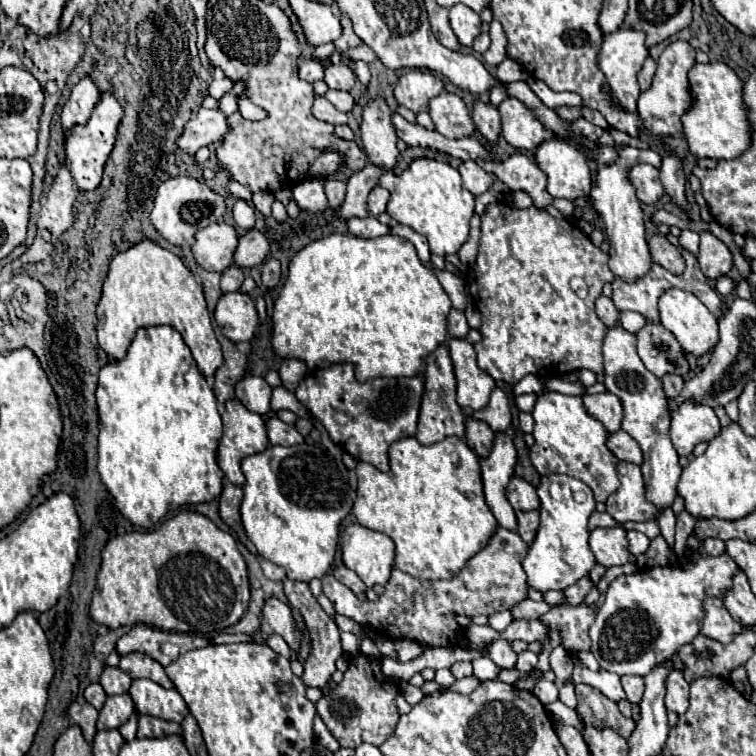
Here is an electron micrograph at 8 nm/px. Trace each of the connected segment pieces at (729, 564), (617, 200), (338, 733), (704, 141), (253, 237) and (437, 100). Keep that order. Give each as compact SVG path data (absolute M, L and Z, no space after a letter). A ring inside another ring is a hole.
M692 555L692 559L684 567L650 567L632 575L616 577L604 597L604 605L596 613L596 621L590 625L592 647L590 653L596 657L602 669L616 675L646 675L658 659L670 659L682 645L690 643L700 633L702 621L702 599L706 597L722 597L726 589L730 589L730 575L738 571L738 565L728 557L700 557Z
M614 145L616 149L616 161L598 169L596 179L590 189L590 197L594 201L594 207L598 215L604 219L606 235L610 241L610 269L616 277L622 277L626 281L634 281L650 269L650 253L644 237L644 219L642 219L642 209L640 201L636 197L636 187L628 179L628 171L632 165L638 163L650 163L654 167L660 167L660 155L652 149L636 149L630 145Z
M358 655L350 661L348 671L344 673L344 681L334 689L328 691L318 703L318 713L324 719L330 733L336 737L336 741L342 747L352 749L352 713L356 713L356 723L360 731L360 741L370 741L374 745L380 745L396 727L398 723L398 709L394 705L394 697L398 693L398 687L392 679L384 677L380 671L380 661ZM384 729L384 733L382 733Z
M696 63L688 71L688 81L692 105L682 115L682 127L690 153L716 161L738 157L750 145L750 125L742 103L742 81L726 63Z
M250 229L246 235L240 237L238 251L234 253L234 263L238 267L254 267L260 265L268 253L270 253L268 237L258 229Z
M444 91L442 95L434 97L428 107L430 107L428 113L440 135L448 139L462 139L462 137L474 135L476 125L470 117L468 107L458 95Z

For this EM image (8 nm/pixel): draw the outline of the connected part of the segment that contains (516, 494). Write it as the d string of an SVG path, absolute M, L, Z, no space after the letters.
M516 475L510 479L510 483L506 487L506 497L514 509L530 511L530 509L540 507L540 499L536 495L536 489L530 483L526 483L522 477L516 477Z

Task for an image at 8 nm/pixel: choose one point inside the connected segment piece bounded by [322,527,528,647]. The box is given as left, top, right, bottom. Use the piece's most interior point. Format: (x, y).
(410, 608)

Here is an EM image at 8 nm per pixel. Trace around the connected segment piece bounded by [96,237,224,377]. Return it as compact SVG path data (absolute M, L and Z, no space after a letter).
M142 239L110 261L108 277L102 285L102 297L96 307L98 343L110 355L120 359L130 345L134 331L148 325L172 325L190 347L198 369L210 377L224 363L220 343L214 335L206 309L202 285L184 261L152 239Z

